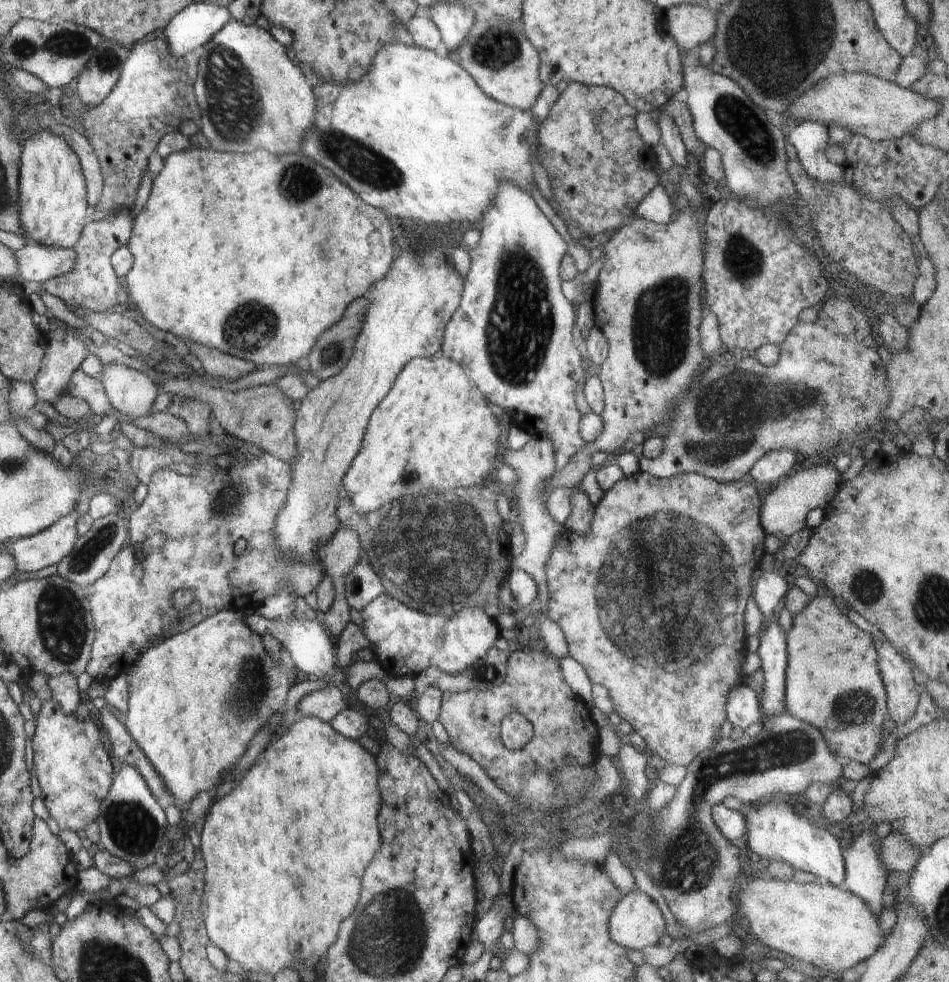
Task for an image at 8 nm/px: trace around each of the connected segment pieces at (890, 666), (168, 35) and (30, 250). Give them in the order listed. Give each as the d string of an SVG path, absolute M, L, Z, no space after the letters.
M874 637L878 670L886 687L888 717L898 726L912 719L919 703L918 684L911 663L888 641Z
M189 4L159 31L159 37L166 42L168 52L174 58L184 58L204 46L230 20L232 16L228 9L218 4Z
M34 241L26 242L24 248L12 250L18 276L16 280L46 282L51 278L66 276L74 268L76 252L69 248L42 246Z

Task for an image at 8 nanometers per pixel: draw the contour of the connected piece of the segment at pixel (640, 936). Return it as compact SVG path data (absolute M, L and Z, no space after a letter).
M634 889L632 892L623 895L612 911L612 916L608 921L608 931L610 940L620 944L626 950L644 950L650 946L658 945L664 935L665 920L656 902L644 891Z

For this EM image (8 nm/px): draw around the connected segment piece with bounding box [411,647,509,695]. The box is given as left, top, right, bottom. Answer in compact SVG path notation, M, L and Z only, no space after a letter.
M492 647L484 658L458 674L448 674L436 668L428 668L411 677L417 695L422 694L430 686L438 688L440 692L489 691L504 682L508 658L509 654L506 651Z

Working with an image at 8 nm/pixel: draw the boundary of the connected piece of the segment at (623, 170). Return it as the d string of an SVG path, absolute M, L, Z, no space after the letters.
M570 82L538 126L542 165L556 198L553 208L567 224L579 226L588 237L618 228L659 182L644 160L647 144L636 130L637 113L612 88Z

